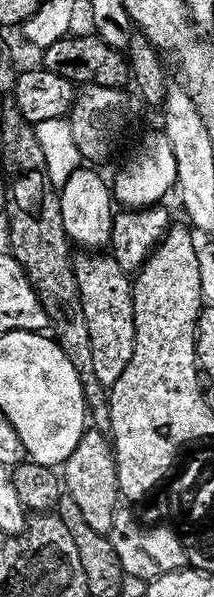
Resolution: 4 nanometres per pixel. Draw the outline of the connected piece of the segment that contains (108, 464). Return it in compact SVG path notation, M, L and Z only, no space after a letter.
M90 426L80 438L80 442L76 442L76 450L68 454L66 463L60 468L60 479L64 485L65 495L70 496L72 502L76 502L84 522L88 522L92 530L103 534L108 534L112 530L112 518L116 518L116 510L120 507L117 465L114 461L114 445L111 437Z

